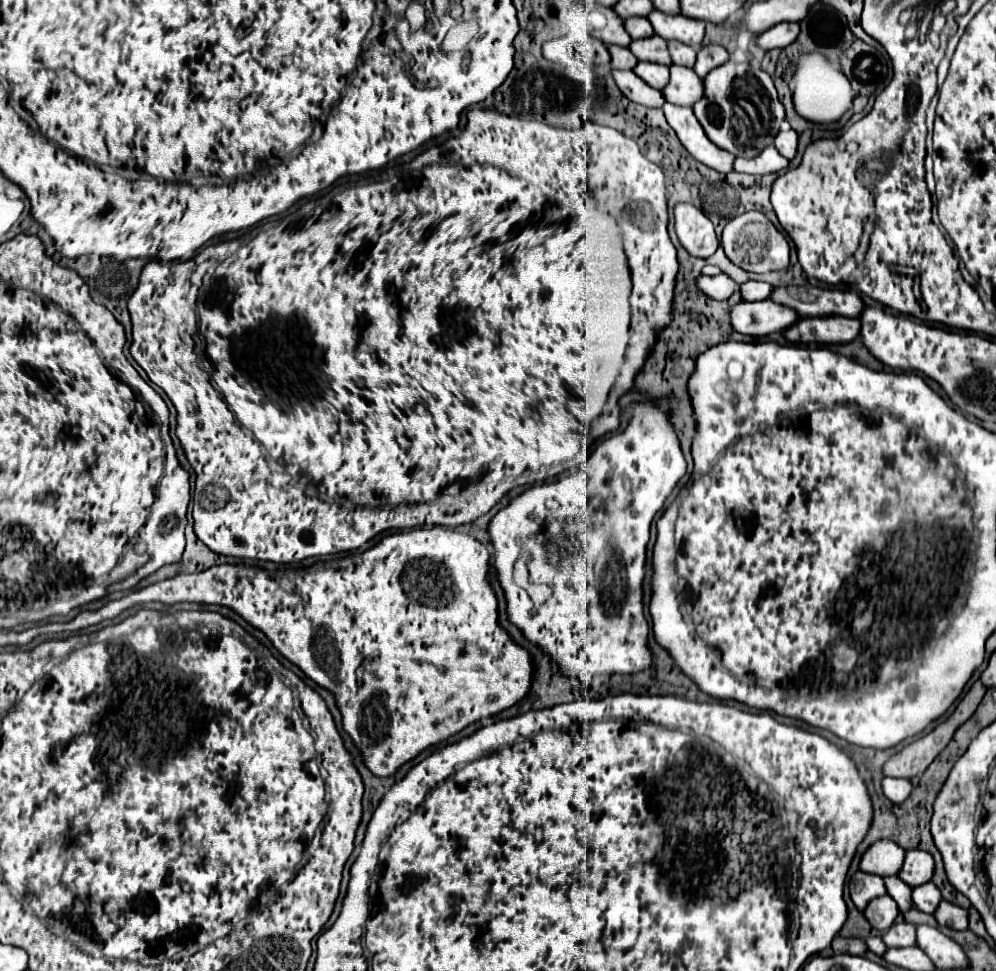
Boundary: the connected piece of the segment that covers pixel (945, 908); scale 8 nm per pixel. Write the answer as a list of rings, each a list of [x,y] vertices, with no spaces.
[[[941,901],[941,905],[937,907],[937,913],[935,913],[935,919],[941,927],[949,927],[955,931],[963,931],[969,925],[967,911],[949,901]]]

